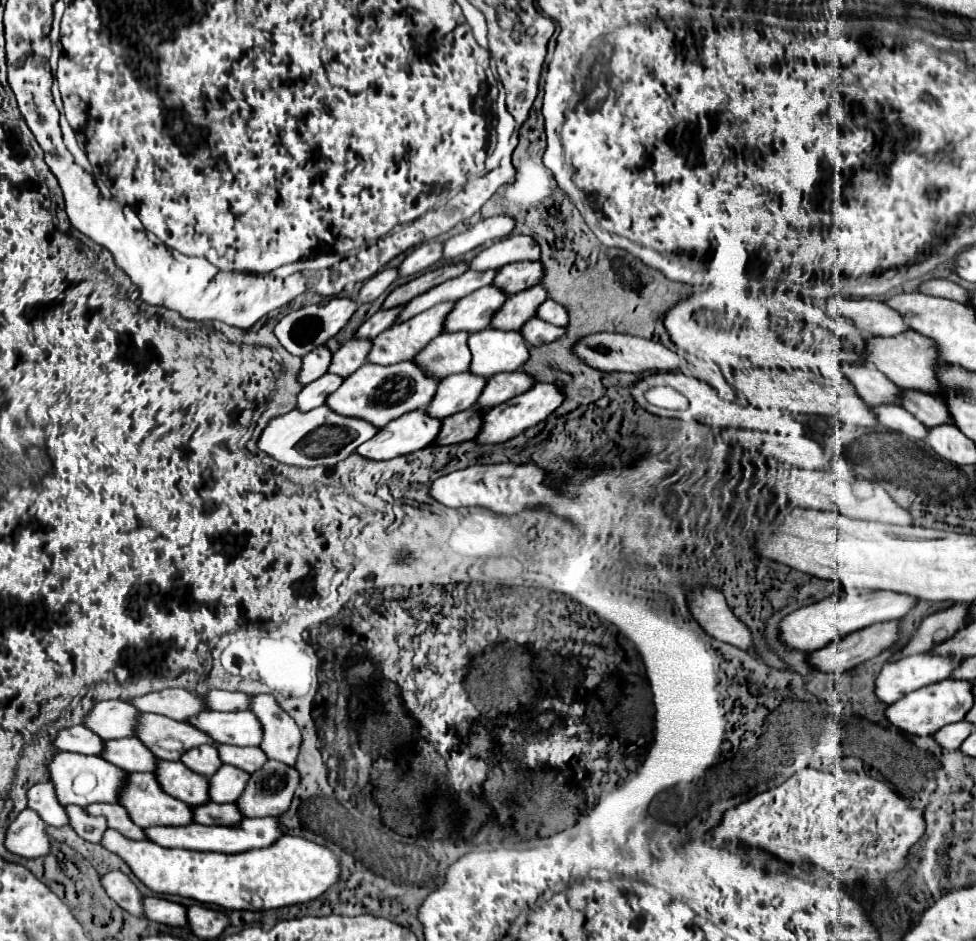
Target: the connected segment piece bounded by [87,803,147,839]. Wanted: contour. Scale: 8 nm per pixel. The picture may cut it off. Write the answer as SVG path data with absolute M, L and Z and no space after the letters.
M95 803L95 805L87 807L87 811L95 813L95 815L105 815L109 821L109 827L123 831L123 835L127 835L129 839L147 839L145 829L135 825L131 815L127 813L127 809L117 803Z

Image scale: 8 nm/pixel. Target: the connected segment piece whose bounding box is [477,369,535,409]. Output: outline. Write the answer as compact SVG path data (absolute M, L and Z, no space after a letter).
M525 369L493 375L487 387L483 389L483 397L479 397L477 407L489 409L489 407L501 405L503 401L509 401L511 397L517 397L519 393L529 391L533 385L535 385L535 377L527 373Z

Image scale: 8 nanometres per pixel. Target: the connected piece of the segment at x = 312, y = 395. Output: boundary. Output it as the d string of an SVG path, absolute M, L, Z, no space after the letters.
M335 373L321 375L317 381L303 387L303 391L297 397L297 409L307 411L307 409L321 407L327 401L327 397L341 387L341 383L343 383L343 379Z

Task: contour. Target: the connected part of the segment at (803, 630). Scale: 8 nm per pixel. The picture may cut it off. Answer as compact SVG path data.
M869 591L869 593L857 595L857 597L843 597L837 603L835 603L835 599L825 599L821 603L803 607L803 609L787 615L781 621L781 639L795 649L815 651L835 639L849 635L851 631L863 629L863 627L879 623L879 621L899 619L899 617L907 615L917 605L917 601L919 601L917 597L911 597L905 593L895 593L895 591Z

